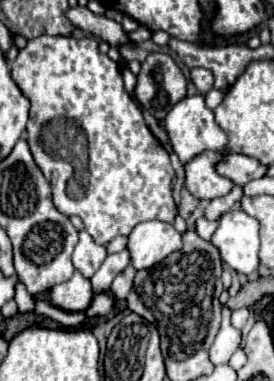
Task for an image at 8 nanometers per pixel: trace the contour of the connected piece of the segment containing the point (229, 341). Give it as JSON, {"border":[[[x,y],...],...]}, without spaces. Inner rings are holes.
{"border":[[[223,307],[223,321],[221,321],[219,333],[215,337],[215,343],[209,349],[211,363],[213,365],[227,363],[229,357],[237,351],[239,341],[241,341],[241,331],[231,325],[231,311],[227,307]]]}

